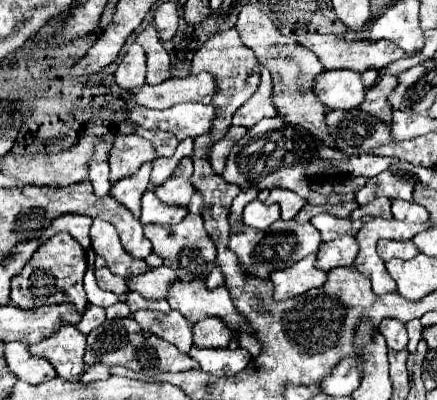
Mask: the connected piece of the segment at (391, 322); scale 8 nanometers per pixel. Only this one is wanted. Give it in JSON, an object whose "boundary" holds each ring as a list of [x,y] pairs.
{"boundary":[[[385,319],[379,325],[379,333],[385,337],[387,347],[393,351],[401,351],[407,347],[407,331],[405,325],[397,319]]]}

